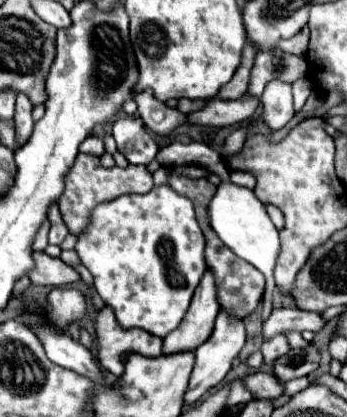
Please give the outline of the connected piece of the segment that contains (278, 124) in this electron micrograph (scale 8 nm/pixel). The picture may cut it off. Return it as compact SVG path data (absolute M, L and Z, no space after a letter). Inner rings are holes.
M279 78L271 80L265 86L261 102L263 102L263 112L265 112L265 122L273 130L283 128L295 114L291 84Z

